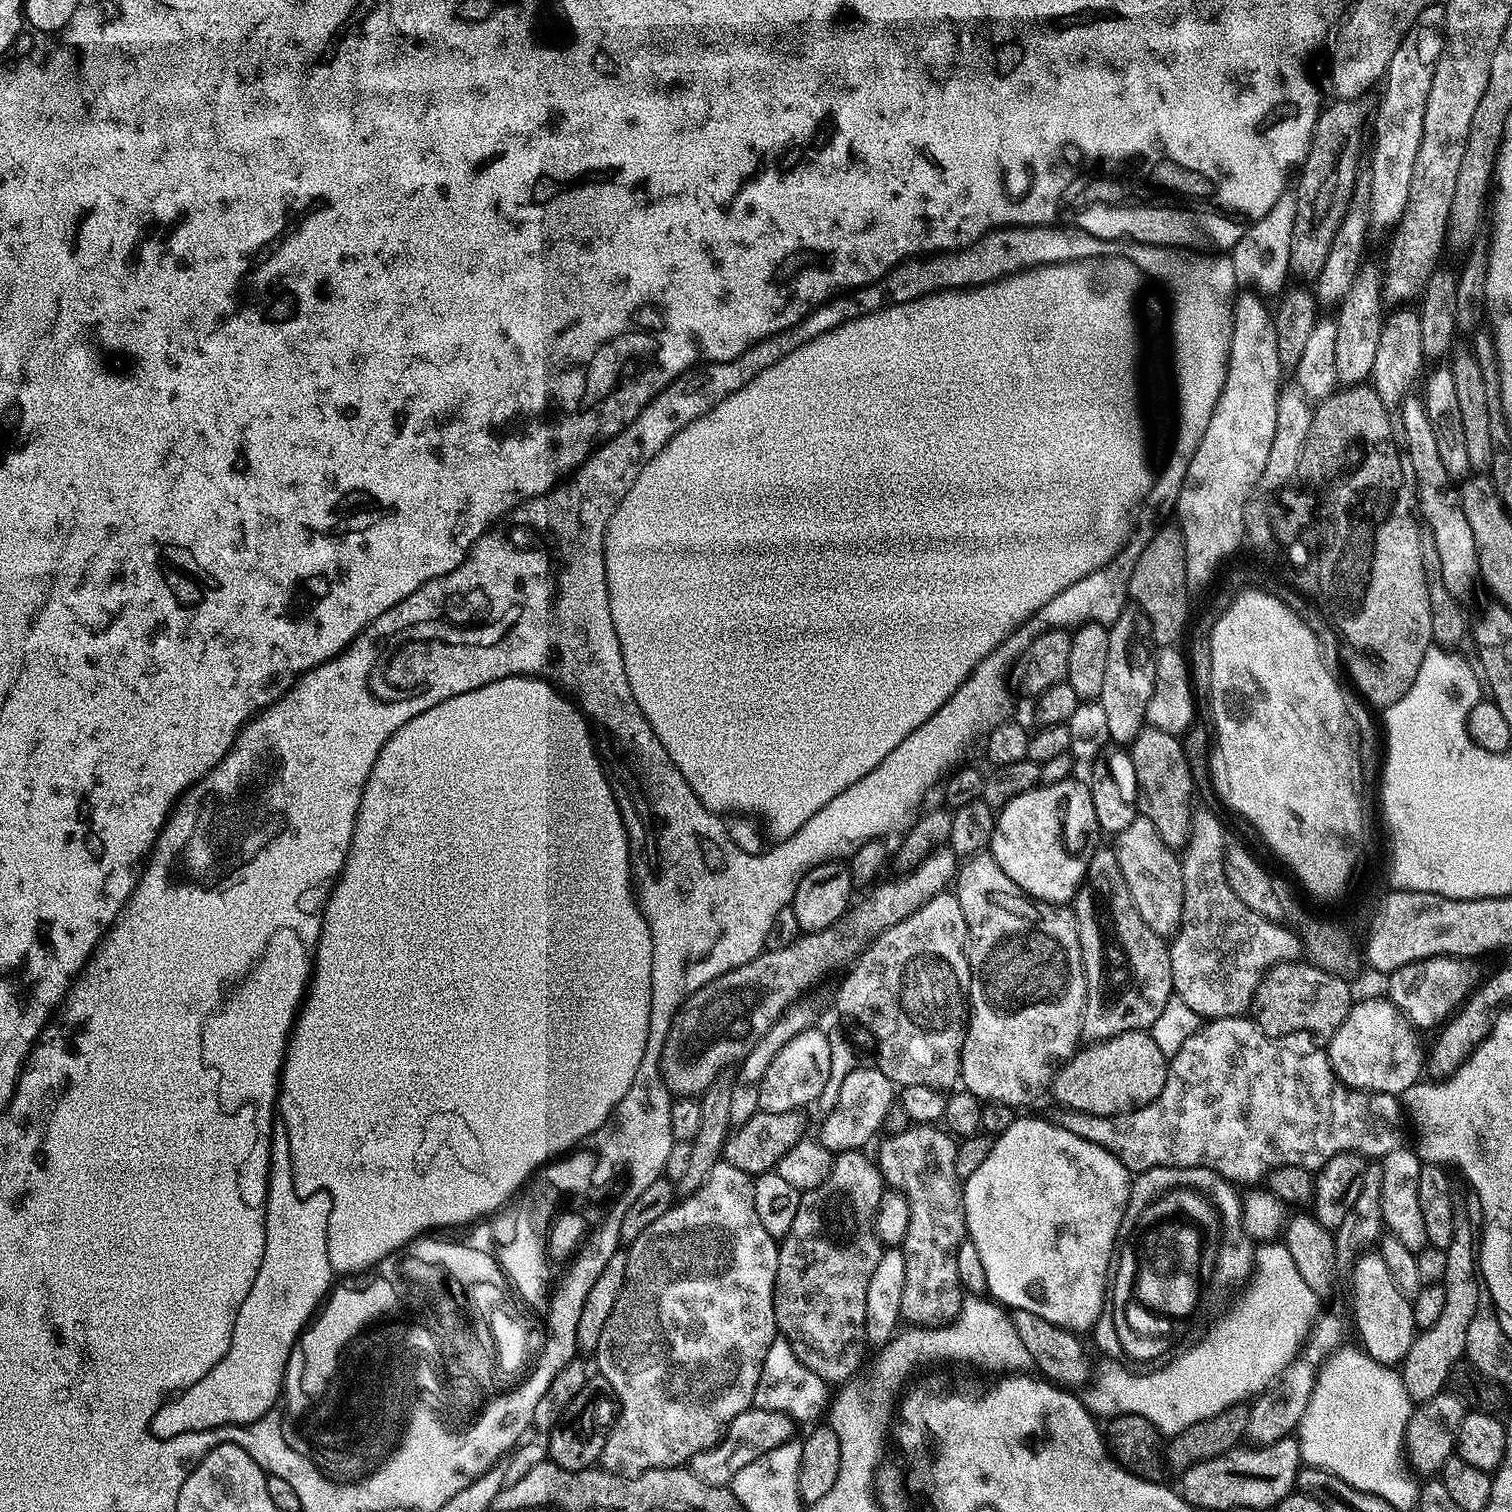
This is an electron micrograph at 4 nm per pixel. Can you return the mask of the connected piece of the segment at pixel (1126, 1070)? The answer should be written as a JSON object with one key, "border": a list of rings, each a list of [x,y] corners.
{"border":[[[1151,1031],[1123,1032],[1111,1036],[1109,1040],[1098,1040],[1081,1047],[1076,1055],[1061,1063],[1057,1073],[1052,1078],[1050,1096],[1057,1100],[1062,1107],[1071,1112],[1085,1112],[1095,1116],[1120,1116],[1123,1112],[1133,1112],[1135,1108],[1146,1106],[1162,1094],[1162,1086],[1166,1086],[1169,1057],[1154,1046]]]}

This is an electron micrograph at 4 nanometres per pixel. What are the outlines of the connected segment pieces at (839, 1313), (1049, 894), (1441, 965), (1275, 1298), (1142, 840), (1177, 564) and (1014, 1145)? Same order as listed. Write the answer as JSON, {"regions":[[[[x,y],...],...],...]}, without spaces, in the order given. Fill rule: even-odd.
{"regions":[[[[863,1151],[841,1152],[833,1159],[828,1173],[822,1182],[813,1188],[807,1189],[801,1195],[798,1202],[798,1214],[794,1214],[794,1222],[790,1225],[790,1230],[779,1241],[778,1247],[778,1274],[776,1275],[776,1289],[774,1290],[774,1318],[779,1335],[790,1342],[790,1346],[794,1350],[794,1354],[802,1363],[810,1370],[814,1370],[814,1374],[818,1374],[818,1378],[822,1382],[828,1382],[831,1376],[837,1376],[840,1382],[848,1382],[853,1379],[852,1376],[860,1368],[860,1359],[864,1356],[864,1348],[866,1349],[866,1302],[868,1301],[868,1291],[870,1290],[870,1278],[874,1278],[874,1270],[878,1270],[878,1262],[882,1258],[885,1245],[881,1244],[878,1234],[876,1233],[876,1211],[878,1210],[878,1202],[882,1198],[882,1194],[886,1190],[884,1177],[880,1174],[880,1169],[871,1159],[870,1161],[864,1157]]],[[[1069,778],[1057,784],[1041,783],[1026,790],[1026,794],[1018,794],[1014,802],[1006,802],[996,817],[996,829],[990,845],[993,858],[998,866],[1002,866],[1002,870],[1006,870],[1006,878],[1013,880],[1033,900],[1042,900],[1045,904],[1064,906],[1075,901],[1080,885],[1085,883],[1086,866],[1092,852],[1098,847],[1096,836],[1101,835],[1100,823],[1094,814],[1091,787],[1085,781],[1083,784],[1076,779]]],[[[1435,956],[1429,960],[1419,960],[1402,966],[1387,977],[1387,999],[1391,1000],[1400,1015],[1413,1029],[1432,1028],[1444,1019],[1447,1021],[1453,1015],[1457,1005],[1461,1003],[1460,976],[1452,964],[1455,964],[1453,957]]],[[[1264,1242],[1257,1247],[1252,1278],[1242,1295],[1245,1297],[1240,1305],[1208,1344],[1194,1345],[1189,1352],[1149,1371],[1149,1376],[1135,1376],[1124,1368],[1108,1368],[1101,1376],[1099,1373],[1094,1380],[1096,1386],[1086,1396],[1088,1411],[1103,1418],[1141,1416],[1171,1438],[1186,1426],[1214,1418],[1214,1414],[1263,1392],[1276,1374],[1296,1359],[1309,1339],[1318,1316],[1318,1293],[1306,1286],[1284,1243]]],[[[1137,815],[1126,830],[1115,833],[1114,840],[1118,866],[1122,866],[1122,878],[1130,890],[1130,898],[1138,914],[1142,914],[1142,922],[1146,922],[1154,934],[1171,937],[1180,927],[1184,897],[1179,855],[1162,842],[1162,834],[1158,834],[1154,822],[1141,815]]],[[[1179,527],[1160,528],[1145,539],[1144,549],[1134,562],[1134,574],[1130,574],[1128,595],[1131,603],[1146,614],[1152,623],[1152,640],[1160,646],[1172,646],[1180,635],[1185,635],[1189,627],[1188,595],[1190,589],[1186,582],[1186,542]]],[[[1024,1115],[1017,1118],[1010,1130],[992,1140],[992,1149],[990,1154],[986,1154],[986,1162],[982,1162],[982,1166],[978,1166],[978,1170],[974,1170],[974,1174],[970,1174],[970,1178],[962,1184],[966,1236],[974,1246],[978,1246],[978,1258],[982,1258],[982,1270],[986,1274],[987,1295],[1005,1309],[1026,1310],[1030,1314],[1038,1314],[1038,1318],[1046,1318],[1046,1322],[1059,1328],[1091,1329],[1097,1319],[1096,1312],[1100,1311],[1106,1302],[1104,1275],[1107,1274],[1108,1263],[1111,1262],[1112,1256],[1114,1260],[1114,1253],[1118,1248],[1116,1235],[1120,1232],[1120,1223],[1126,1220],[1128,1191],[1131,1185],[1128,1168],[1122,1166],[1122,1162],[1114,1158],[1114,1154],[1110,1154],[1102,1146],[1094,1146],[1094,1142],[1086,1142],[1086,1138],[1078,1138],[1078,1134],[1066,1130],[1063,1123],[1051,1124],[1048,1120],[1035,1120],[1032,1116]]]]}

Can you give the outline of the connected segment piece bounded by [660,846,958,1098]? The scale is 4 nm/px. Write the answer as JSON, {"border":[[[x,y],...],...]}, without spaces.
{"border":[[[947,846],[934,847],[927,856],[921,858],[920,862],[900,874],[904,876],[898,877],[897,880],[886,881],[873,892],[869,900],[860,905],[857,903],[851,909],[846,924],[853,928],[852,936],[848,932],[836,932],[840,930],[835,927],[827,928],[821,932],[801,934],[797,940],[790,942],[790,946],[785,946],[783,950],[774,950],[773,952],[765,950],[750,962],[714,978],[706,986],[702,986],[694,994],[690,994],[670,1022],[670,1030],[666,1034],[666,1042],[662,1046],[662,1054],[660,1055],[660,1073],[669,1092],[676,1098],[682,1096],[699,1097],[712,1085],[716,1075],[730,1066],[728,1064],[732,1062],[734,1064],[744,1059],[747,1052],[754,1046],[754,1042],[758,1042],[758,1038],[762,1034],[766,1034],[766,1030],[770,1030],[770,1026],[786,1011],[789,1005],[796,1002],[803,993],[800,992],[803,988],[808,987],[824,969],[831,966],[832,960],[846,955],[847,952],[853,951],[852,953],[855,953],[857,950],[863,949],[866,941],[875,940],[887,928],[907,918],[937,893],[945,891],[955,881],[957,867],[958,857],[955,850]]]}

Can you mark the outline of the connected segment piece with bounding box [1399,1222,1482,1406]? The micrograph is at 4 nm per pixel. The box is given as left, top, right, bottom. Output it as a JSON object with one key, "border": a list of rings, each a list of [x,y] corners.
{"border":[[[1457,1223],[1454,1238],[1450,1246],[1444,1249],[1446,1274],[1442,1283],[1446,1290],[1446,1307],[1442,1309],[1438,1322],[1423,1329],[1413,1340],[1399,1369],[1402,1382],[1406,1386],[1406,1394],[1416,1406],[1445,1391],[1452,1368],[1459,1360],[1465,1359],[1466,1330],[1470,1330],[1470,1322],[1474,1322],[1478,1310],[1478,1294],[1482,1290],[1481,1281],[1478,1279],[1478,1248],[1474,1243],[1474,1236],[1472,1240],[1471,1231],[1473,1232],[1473,1229],[1467,1223]]]}

